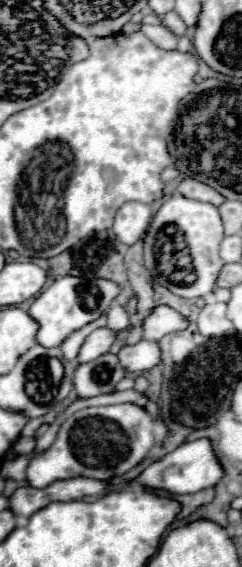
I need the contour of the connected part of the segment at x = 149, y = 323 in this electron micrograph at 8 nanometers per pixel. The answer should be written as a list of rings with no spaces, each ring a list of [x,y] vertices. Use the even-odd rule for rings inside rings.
[[[156,305],[142,325],[142,339],[162,339],[164,335],[184,331],[188,327],[188,319],[172,309],[170,305]]]

